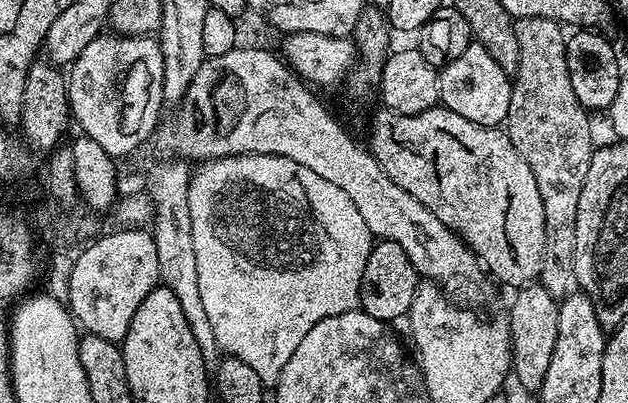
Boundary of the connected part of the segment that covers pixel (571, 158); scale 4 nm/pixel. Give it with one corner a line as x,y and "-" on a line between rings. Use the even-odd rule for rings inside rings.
520,16
515,20
517,46
521,49
521,62
511,81
511,97
505,121
505,131
525,162
537,178
537,190
541,190
541,202
545,206
545,254
541,258
538,283
562,302
578,289
577,270
577,201
581,199
581,186
585,186
585,174
589,174
589,162
593,151
591,144
591,120
588,109
573,94
573,82
569,82
567,65
567,36
560,21
536,16

